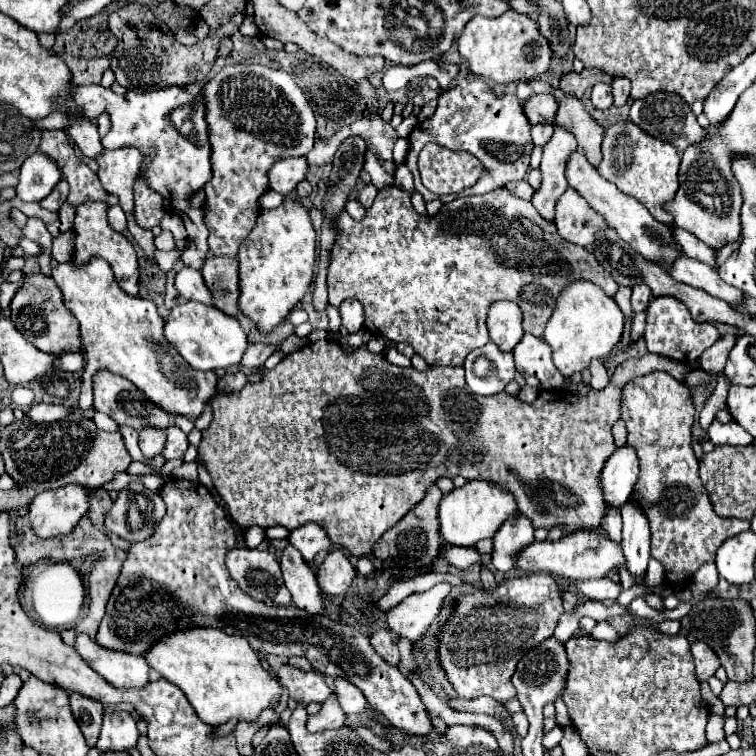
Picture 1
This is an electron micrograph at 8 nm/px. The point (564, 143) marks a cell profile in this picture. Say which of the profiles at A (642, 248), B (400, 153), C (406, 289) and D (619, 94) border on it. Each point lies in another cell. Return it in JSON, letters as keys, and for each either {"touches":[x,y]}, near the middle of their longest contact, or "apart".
{"A":{"touches":[565,166]},"B":"apart","C":{"touches":[539,212]},"D":"apart"}

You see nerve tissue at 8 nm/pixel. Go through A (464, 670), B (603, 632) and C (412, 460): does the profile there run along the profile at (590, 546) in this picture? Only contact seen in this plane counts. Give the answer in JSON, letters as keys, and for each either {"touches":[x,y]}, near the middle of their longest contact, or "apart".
{"A":{"touches":[539,572]},"B":"apart","C":{"touches":[581,529]}}

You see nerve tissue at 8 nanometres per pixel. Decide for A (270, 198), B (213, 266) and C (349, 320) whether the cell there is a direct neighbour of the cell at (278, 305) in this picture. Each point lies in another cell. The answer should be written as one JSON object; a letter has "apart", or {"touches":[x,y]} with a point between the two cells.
{"A":{"touches":[274,208]},"B":{"touches":[238,283]},"C":"apart"}

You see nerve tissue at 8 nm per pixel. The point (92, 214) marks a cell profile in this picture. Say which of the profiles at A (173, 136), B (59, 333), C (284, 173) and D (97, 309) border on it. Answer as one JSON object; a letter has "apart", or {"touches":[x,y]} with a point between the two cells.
{"A":"apart","B":"apart","C":"apart","D":{"touches":[112,272]}}

